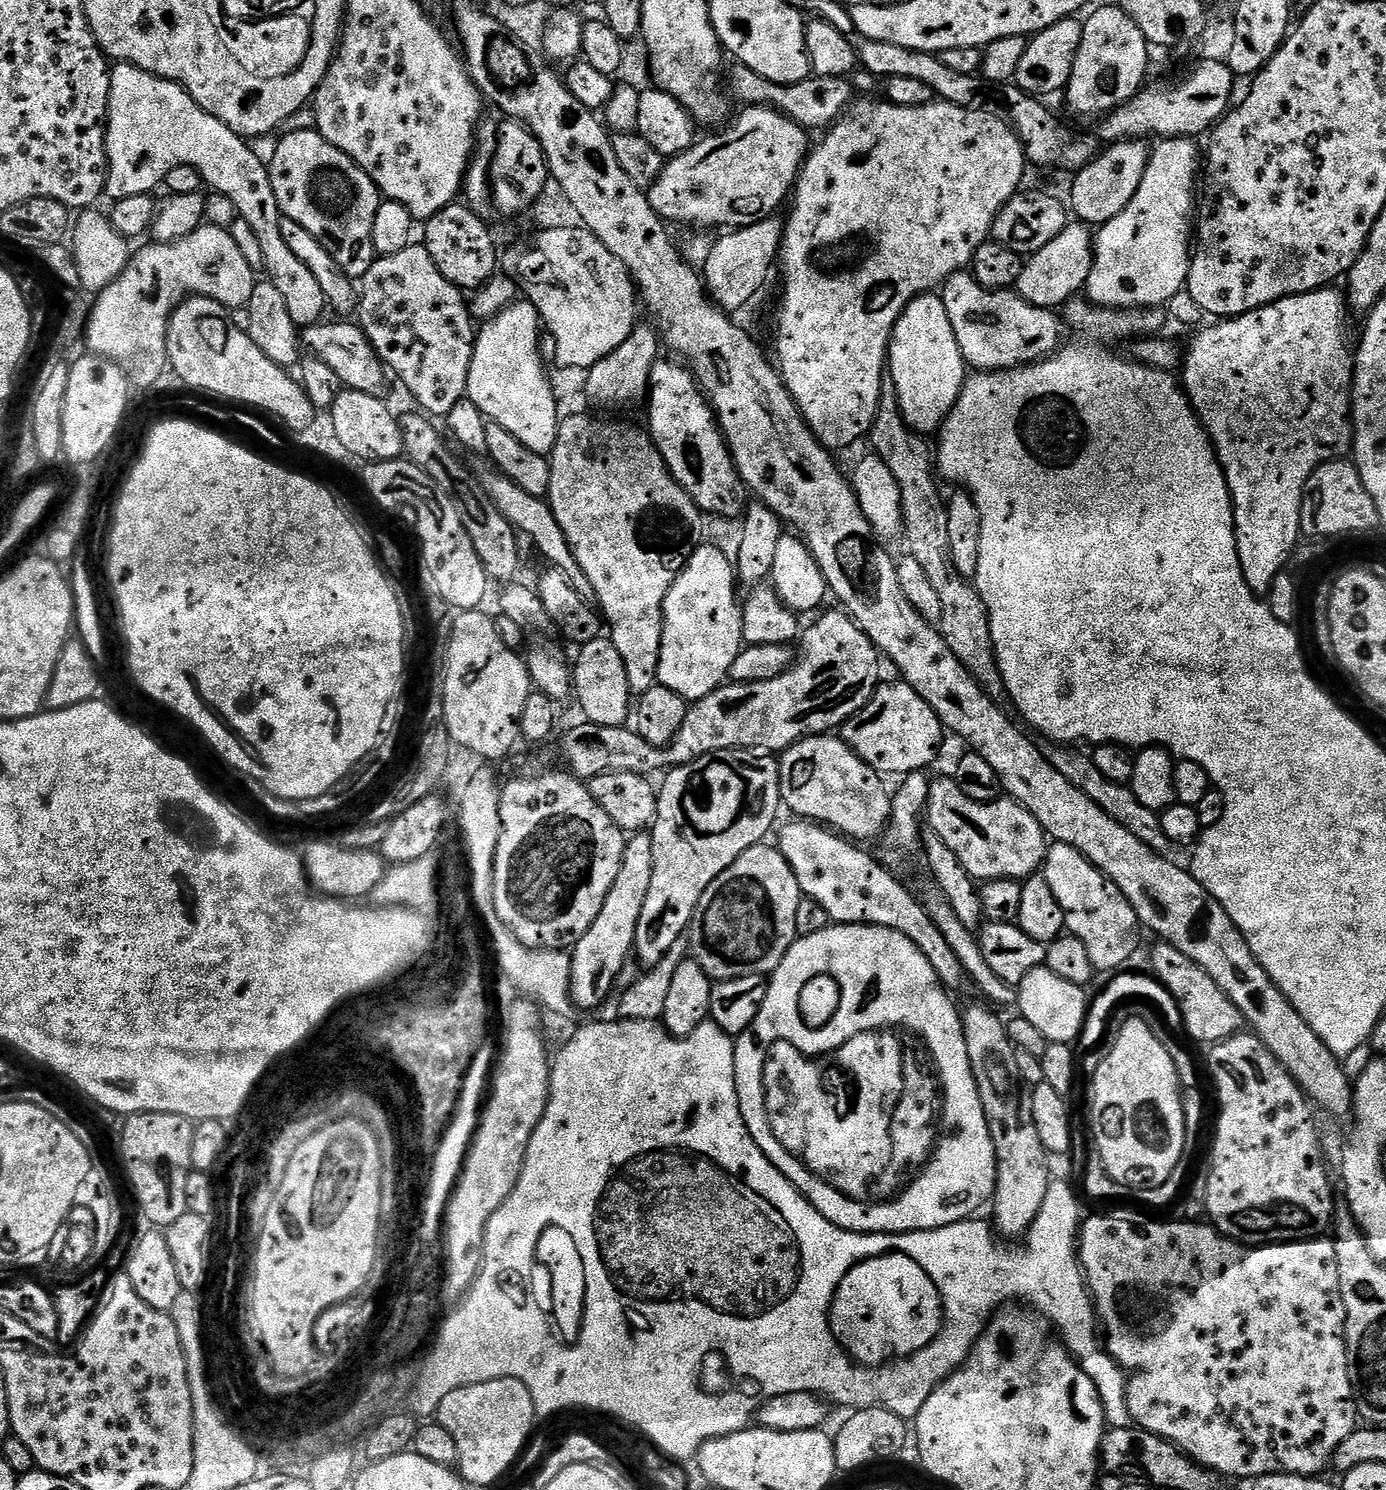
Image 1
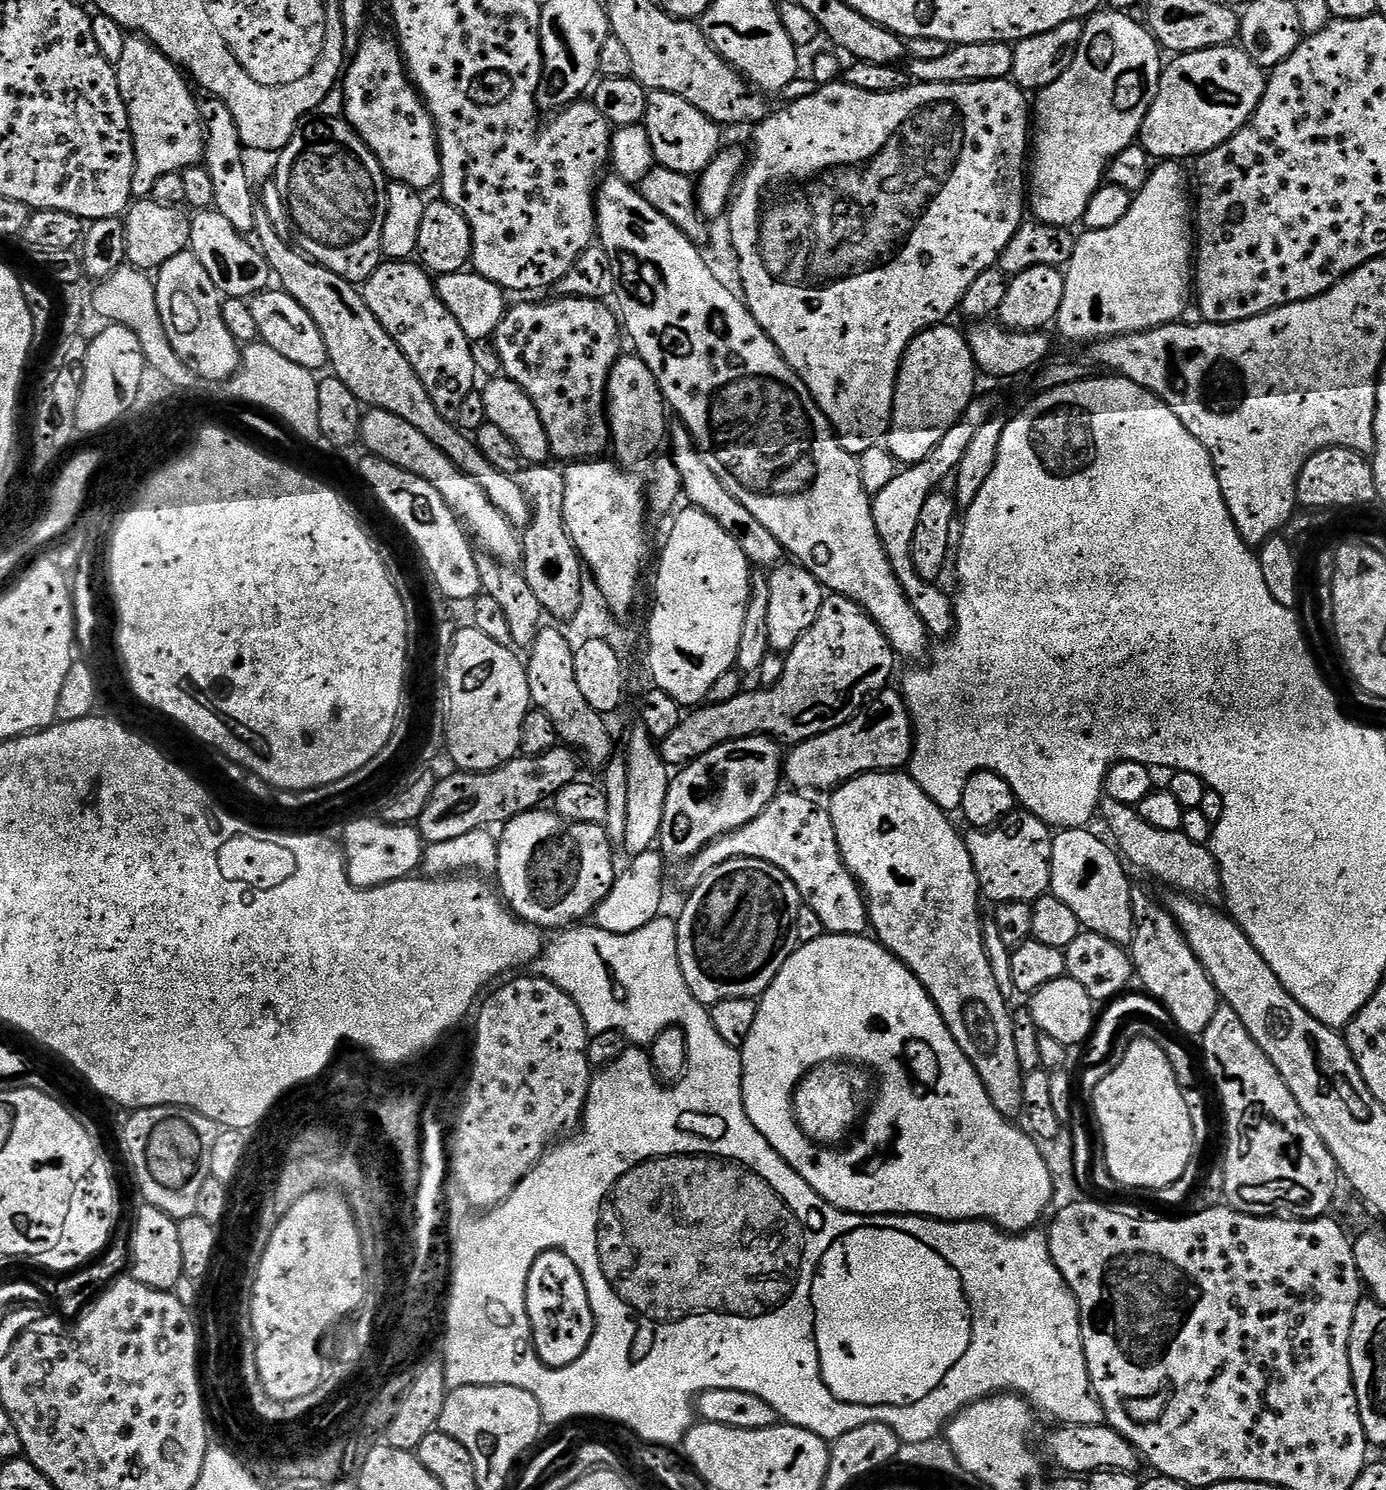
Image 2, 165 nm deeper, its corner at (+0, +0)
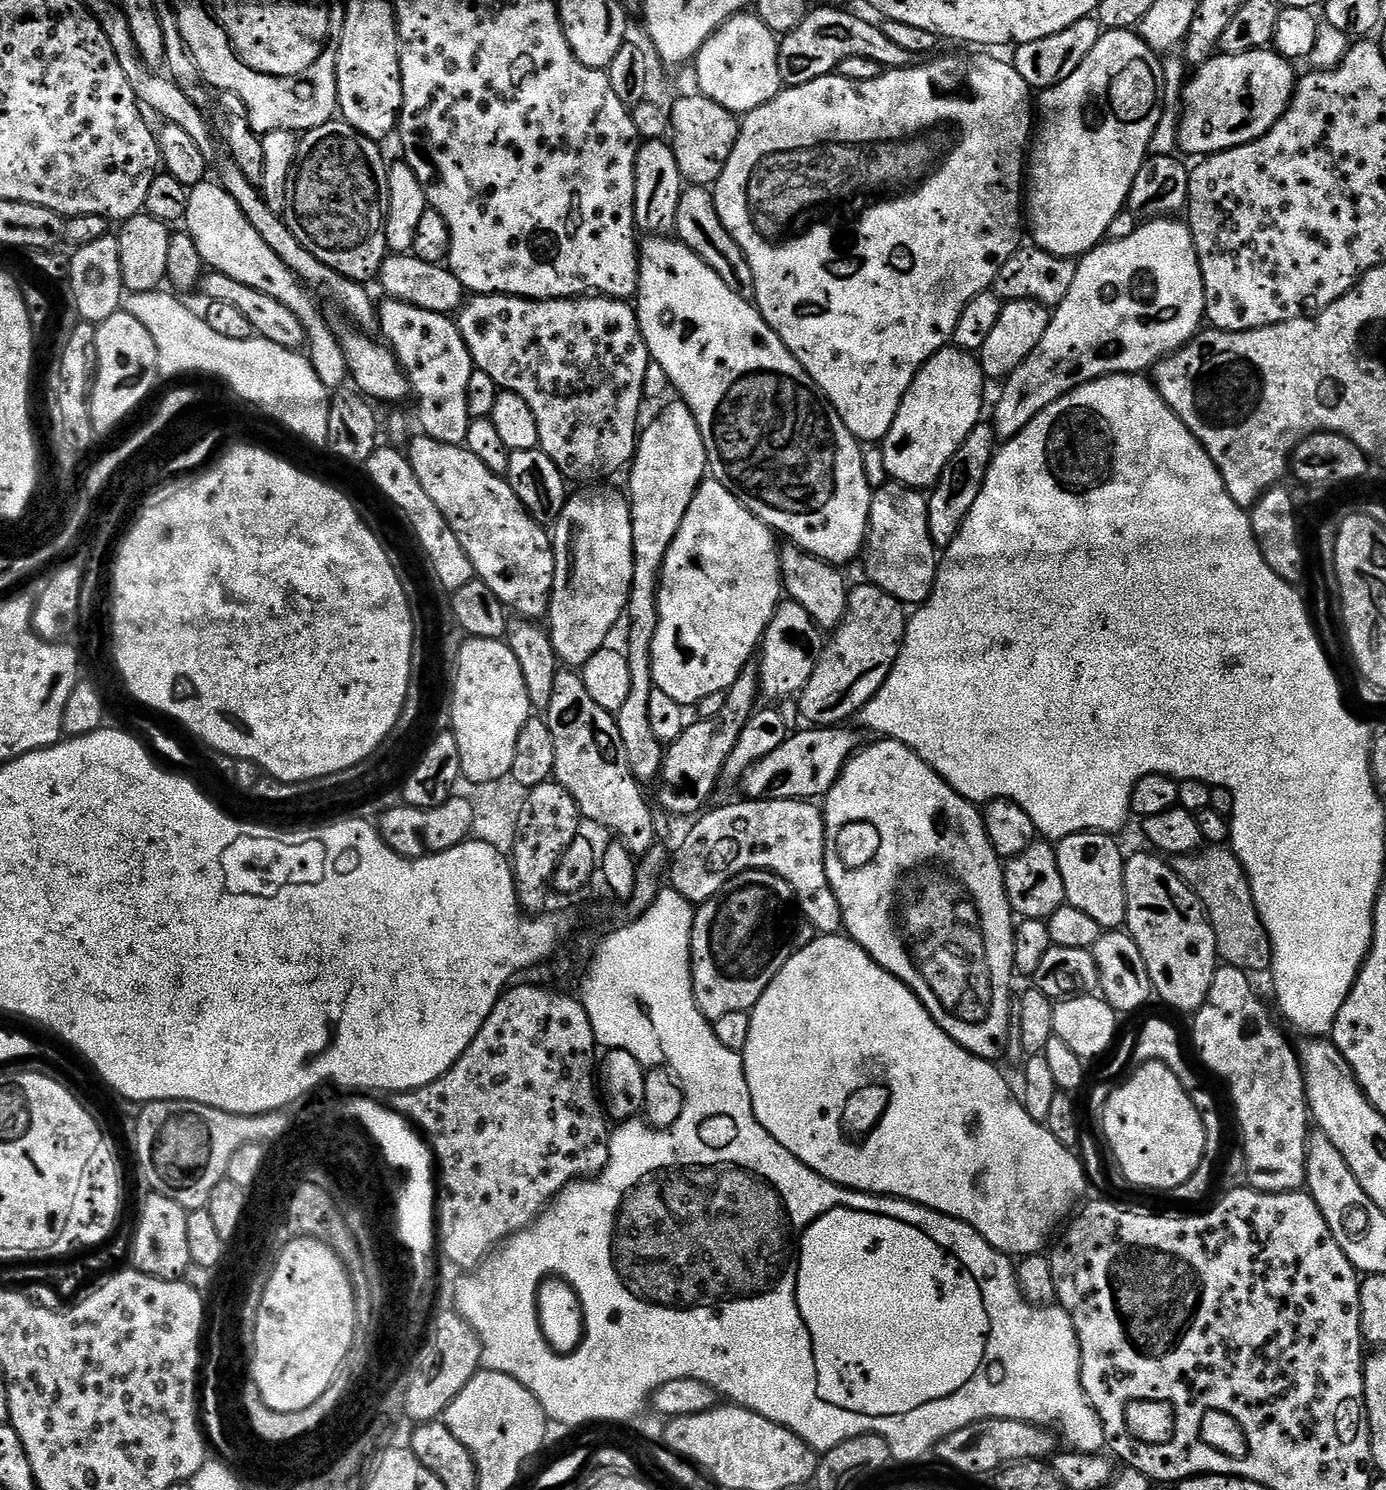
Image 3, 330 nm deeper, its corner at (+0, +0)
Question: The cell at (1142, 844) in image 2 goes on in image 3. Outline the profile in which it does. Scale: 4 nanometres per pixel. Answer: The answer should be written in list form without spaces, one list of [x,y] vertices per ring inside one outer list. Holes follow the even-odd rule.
[[[1204,846],[1191,856],[1171,857],[1170,863],[1178,878],[1182,878],[1194,894],[1198,894],[1202,906],[1208,911],[1216,939],[1215,955],[1224,964],[1240,968],[1243,972],[1267,973],[1272,967],[1272,943],[1254,906],[1248,876],[1231,847]]]

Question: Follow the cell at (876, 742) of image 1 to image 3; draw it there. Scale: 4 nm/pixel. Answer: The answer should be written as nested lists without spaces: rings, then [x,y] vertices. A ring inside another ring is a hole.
[[[808,726],[803,730],[793,731],[782,746],[748,770],[742,781],[745,795],[751,800],[812,802],[823,798],[832,789],[834,782],[840,777],[840,771],[857,748],[856,736],[848,726]]]

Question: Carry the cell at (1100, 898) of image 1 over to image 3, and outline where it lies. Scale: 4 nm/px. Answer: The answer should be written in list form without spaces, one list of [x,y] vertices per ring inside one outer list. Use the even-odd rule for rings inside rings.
[[[1079,832],[1055,845],[1058,870],[1062,870],[1062,882],[1066,886],[1066,903],[1094,918],[1101,930],[1120,930],[1126,924],[1126,856],[1112,840],[1115,839],[1111,835],[1102,832]]]

